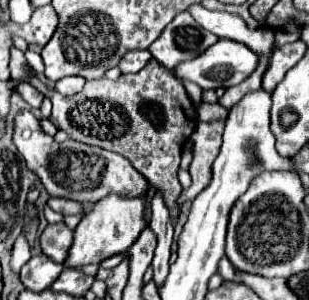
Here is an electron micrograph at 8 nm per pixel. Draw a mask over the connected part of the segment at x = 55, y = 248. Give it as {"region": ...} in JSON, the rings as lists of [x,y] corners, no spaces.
{"region":[[[64,223],[48,225],[40,235],[40,245],[44,255],[52,257],[56,263],[64,263],[68,257],[68,249],[74,241],[74,231],[68,229]]]}

